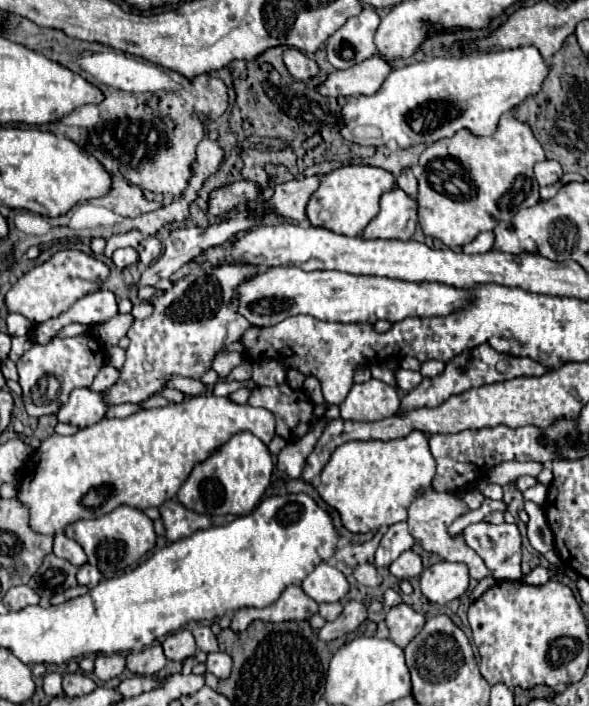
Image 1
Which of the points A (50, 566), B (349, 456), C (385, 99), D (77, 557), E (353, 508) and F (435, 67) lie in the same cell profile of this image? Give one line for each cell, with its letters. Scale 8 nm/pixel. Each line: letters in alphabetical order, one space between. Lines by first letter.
A
B E
C F
D

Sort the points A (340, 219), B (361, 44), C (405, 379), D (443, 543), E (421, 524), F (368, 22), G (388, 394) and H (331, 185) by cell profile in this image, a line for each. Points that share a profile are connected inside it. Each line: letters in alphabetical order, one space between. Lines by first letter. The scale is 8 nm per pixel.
A H
B F
C
D E
G

